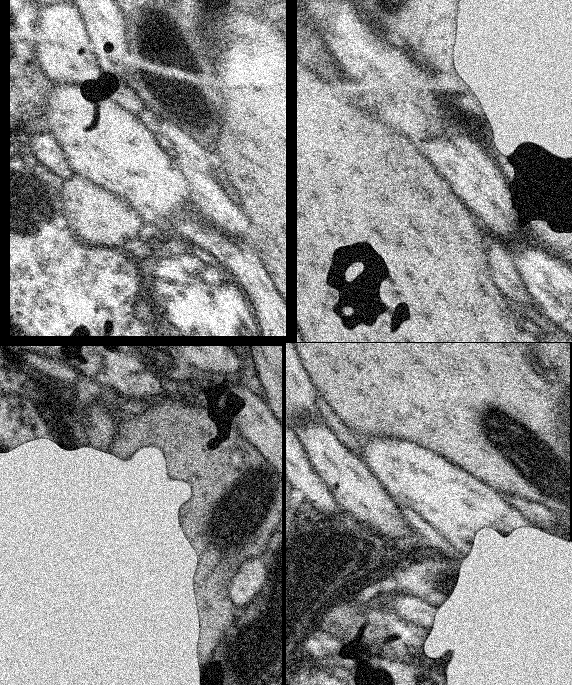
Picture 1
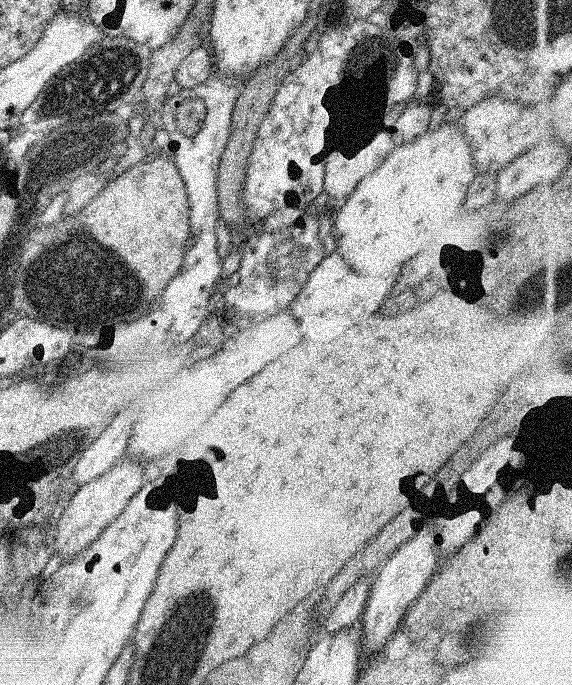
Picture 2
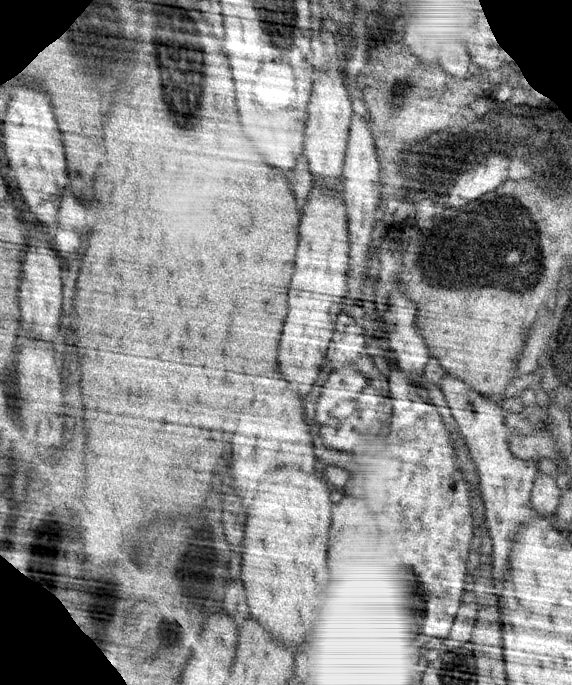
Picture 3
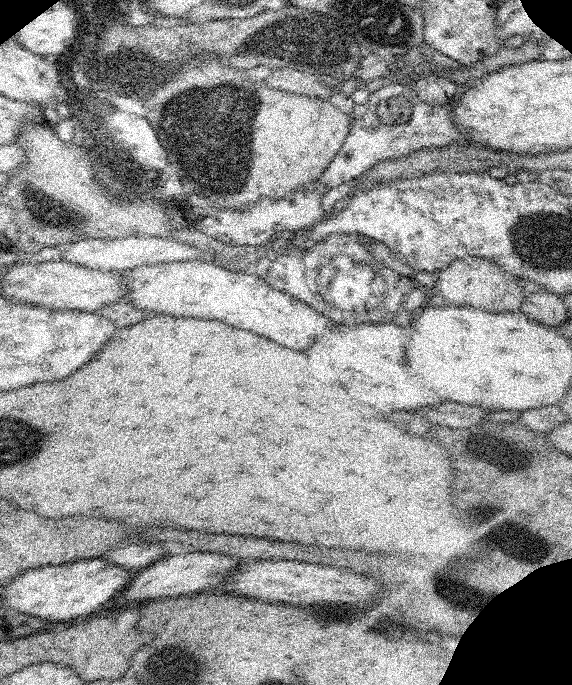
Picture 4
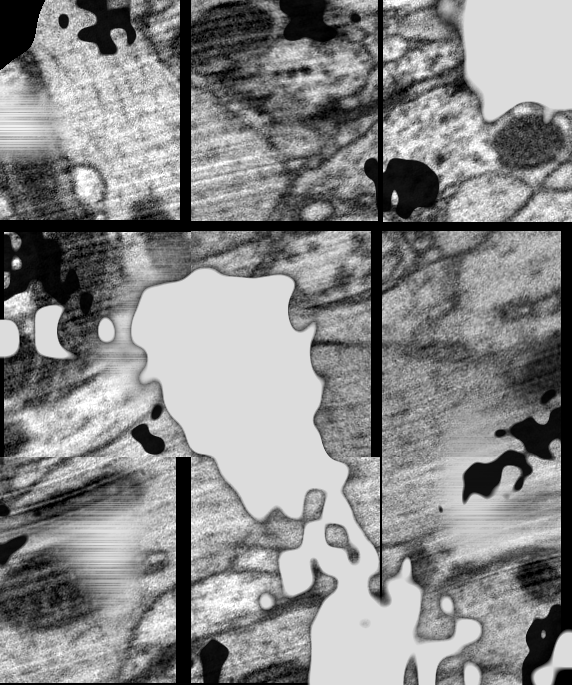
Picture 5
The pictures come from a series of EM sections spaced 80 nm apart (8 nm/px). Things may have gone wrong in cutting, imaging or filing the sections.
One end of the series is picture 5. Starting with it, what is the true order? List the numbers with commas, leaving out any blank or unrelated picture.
5, 1, 3, 4, 2

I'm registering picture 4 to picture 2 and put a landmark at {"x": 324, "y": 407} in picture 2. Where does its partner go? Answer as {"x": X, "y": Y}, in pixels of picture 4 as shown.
{"x": 241, "y": 412}

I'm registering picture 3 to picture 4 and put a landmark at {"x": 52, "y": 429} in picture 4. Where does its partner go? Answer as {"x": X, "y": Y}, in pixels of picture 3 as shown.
{"x": 194, "y": 106}

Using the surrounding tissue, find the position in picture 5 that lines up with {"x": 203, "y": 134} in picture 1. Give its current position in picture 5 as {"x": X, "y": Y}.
{"x": 507, "y": 371}

